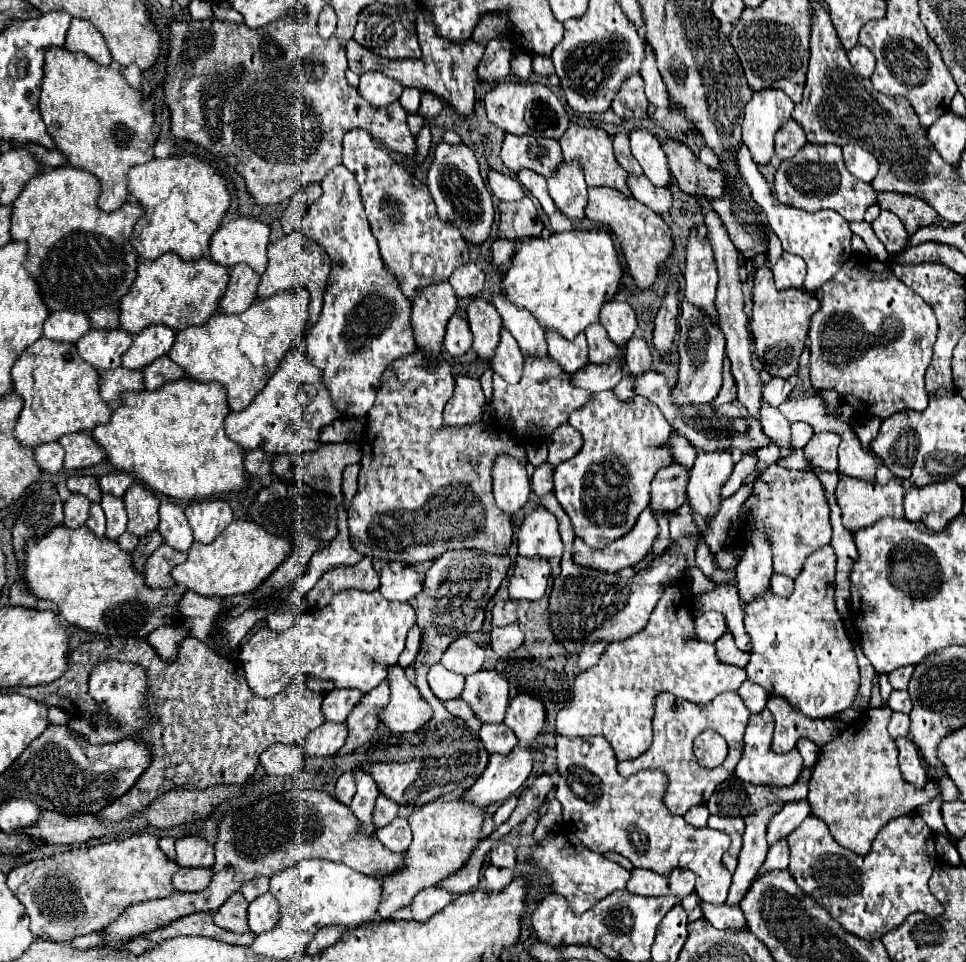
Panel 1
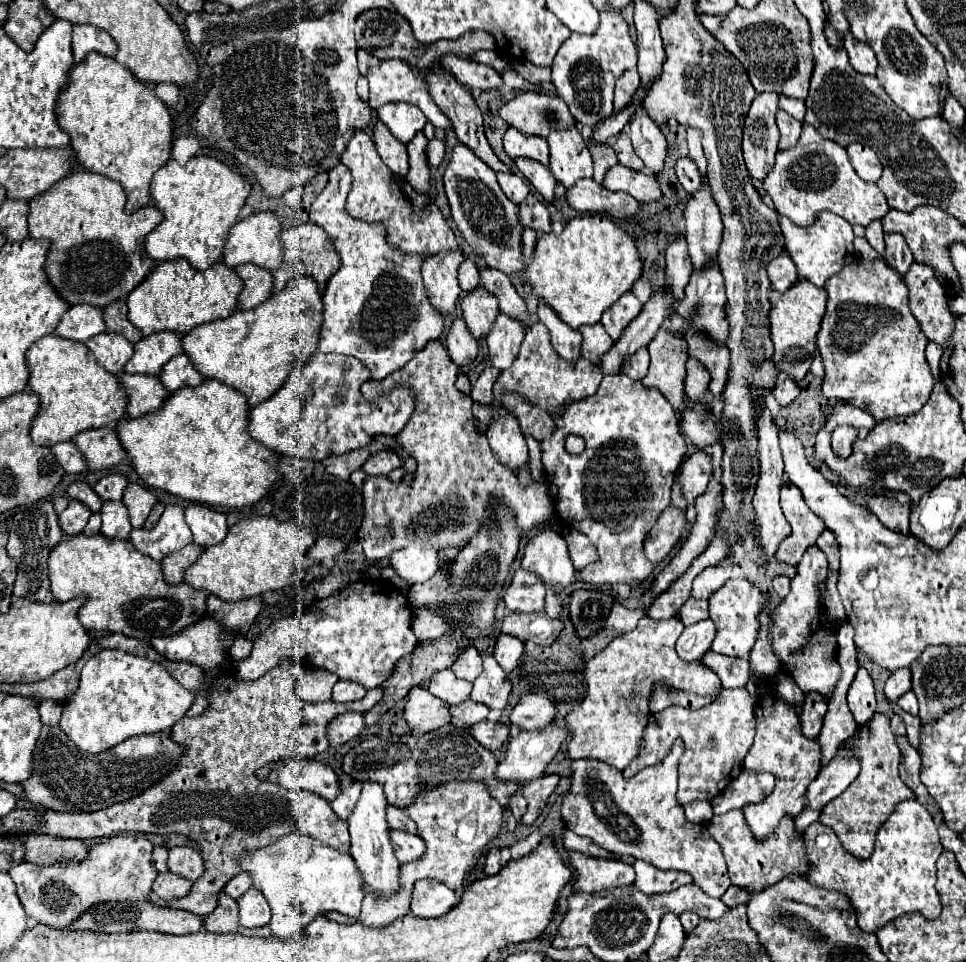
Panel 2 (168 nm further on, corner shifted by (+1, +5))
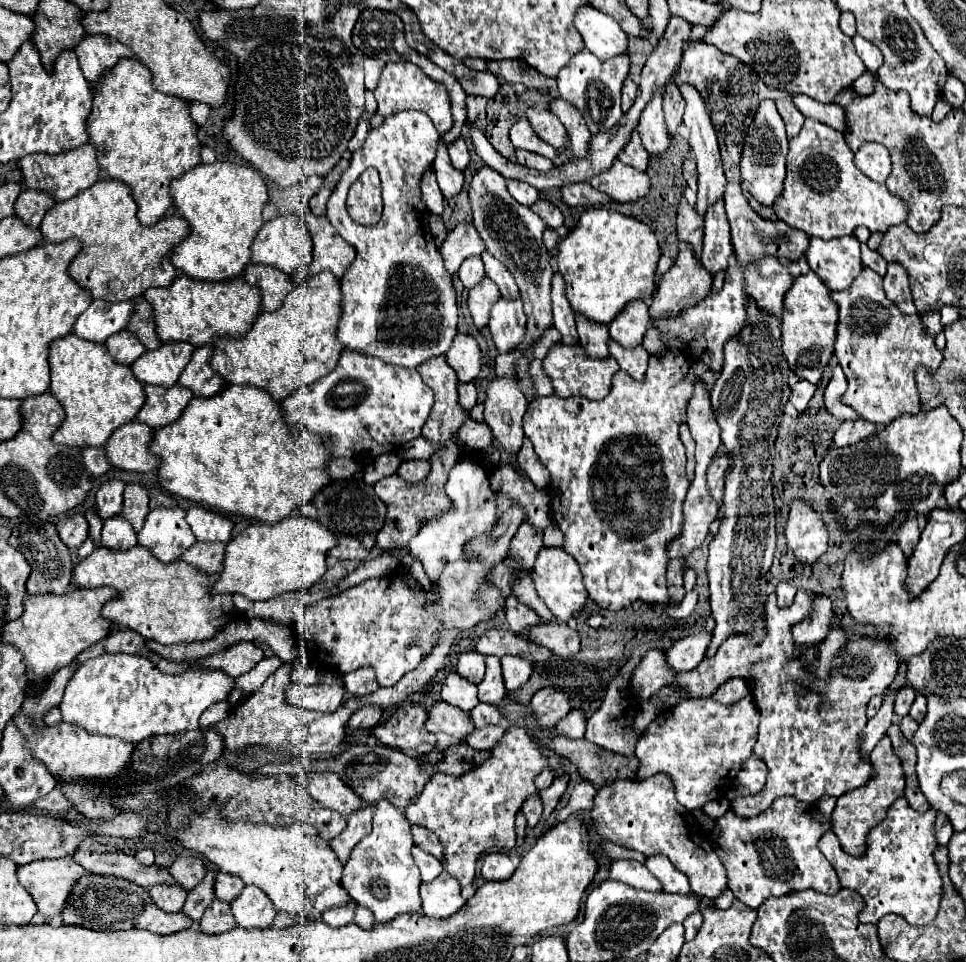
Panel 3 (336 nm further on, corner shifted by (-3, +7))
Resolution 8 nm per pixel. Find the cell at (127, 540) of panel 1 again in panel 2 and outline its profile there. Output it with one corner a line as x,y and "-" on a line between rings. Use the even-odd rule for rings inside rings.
165,505
159,523
153,529
147,531
145,528
138,528
131,531
129,539
133,547
139,553
159,561
165,555
193,543
193,535
185,523
183,511
185,509
181,505

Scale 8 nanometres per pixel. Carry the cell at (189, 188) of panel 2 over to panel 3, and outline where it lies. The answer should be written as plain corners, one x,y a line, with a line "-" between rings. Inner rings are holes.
201,163
189,173
183,173
179,179
171,181
171,191
177,211
189,221
191,227
191,235
173,249
171,263
191,279
201,281
227,281
243,275
243,269
251,263
251,243
263,225
261,211
267,203
267,185
263,177
255,169
237,163

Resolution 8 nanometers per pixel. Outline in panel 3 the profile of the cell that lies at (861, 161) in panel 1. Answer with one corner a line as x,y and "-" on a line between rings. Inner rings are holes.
863,143
855,153
855,165
877,183
885,183
891,175
891,155
879,143

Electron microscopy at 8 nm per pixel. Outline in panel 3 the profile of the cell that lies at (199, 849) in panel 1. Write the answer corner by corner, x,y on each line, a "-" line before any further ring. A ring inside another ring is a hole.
177,857
175,863
169,867
169,873
185,889
193,889
195,885
199,885
203,881
207,869
205,869
203,861
197,857

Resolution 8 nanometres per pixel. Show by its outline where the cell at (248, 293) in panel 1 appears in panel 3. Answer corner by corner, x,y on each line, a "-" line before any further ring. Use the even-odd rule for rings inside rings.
251,263
245,273
243,279
249,285
255,285
261,289
263,293
263,309
265,311
275,311
283,305
283,299
287,297
287,293
293,289
293,283
289,281
289,277
269,265
255,265

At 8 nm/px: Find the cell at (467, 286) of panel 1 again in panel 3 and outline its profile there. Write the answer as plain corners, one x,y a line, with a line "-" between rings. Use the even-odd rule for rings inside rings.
469,257
461,263
459,267
459,279
463,283
463,287
471,289
475,287
481,279
485,277
485,269
483,269
483,261
481,257

